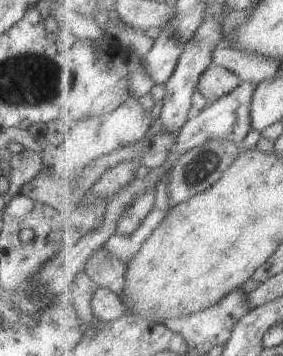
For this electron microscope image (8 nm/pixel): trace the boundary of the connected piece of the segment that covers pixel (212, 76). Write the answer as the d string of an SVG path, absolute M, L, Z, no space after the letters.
M215 63L200 77L199 91L212 104L235 91L243 82L239 74Z

